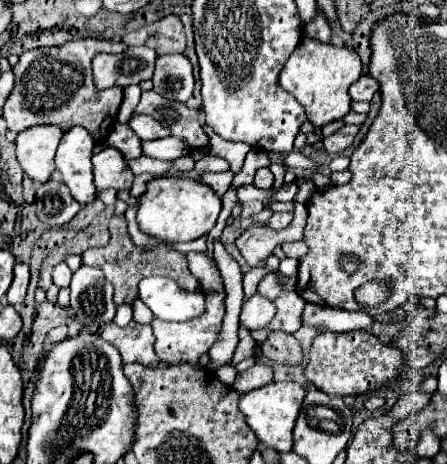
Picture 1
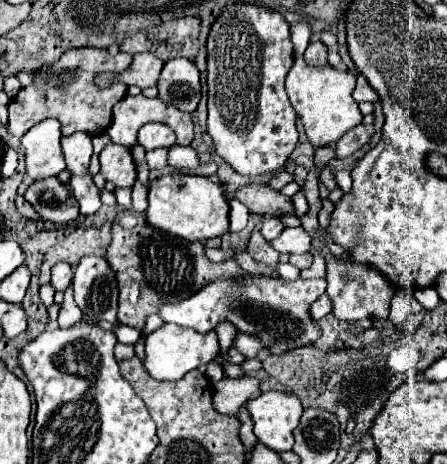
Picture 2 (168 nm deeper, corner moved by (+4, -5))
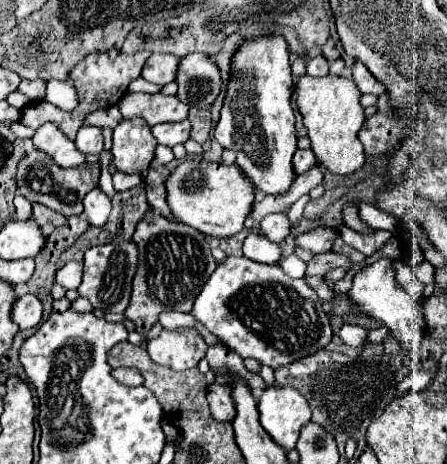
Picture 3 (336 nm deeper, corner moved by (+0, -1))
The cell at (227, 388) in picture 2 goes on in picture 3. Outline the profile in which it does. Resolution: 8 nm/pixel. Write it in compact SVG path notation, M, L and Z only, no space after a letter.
M211 384L207 388L207 402L211 416L217 422L231 422L235 418L235 402L231 398L231 388L221 384Z

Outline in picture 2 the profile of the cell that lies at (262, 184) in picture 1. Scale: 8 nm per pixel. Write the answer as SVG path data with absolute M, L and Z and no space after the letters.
M279 170L279 172L273 174L273 178L269 180L267 186L269 186L271 190L281 190L281 188L283 188L287 182L291 182L291 180L293 180L293 174L289 174L289 172L285 172L285 170Z

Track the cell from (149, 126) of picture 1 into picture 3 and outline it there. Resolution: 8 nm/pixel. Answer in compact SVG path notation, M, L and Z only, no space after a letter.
M189 120L173 122L173 124L155 124L151 128L151 132L153 132L153 136L157 138L159 144L173 148L175 144L183 144L189 138L191 124L189 124Z

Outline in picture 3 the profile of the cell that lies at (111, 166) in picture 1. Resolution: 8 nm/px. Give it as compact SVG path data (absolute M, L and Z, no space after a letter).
M121 120L113 130L115 168L125 174L145 174L157 148L151 126L143 120Z

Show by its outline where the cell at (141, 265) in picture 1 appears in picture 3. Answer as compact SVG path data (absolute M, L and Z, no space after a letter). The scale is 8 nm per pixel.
M149 212L137 226L133 242L139 246L139 268L133 278L133 294L125 316L137 324L137 332L147 334L161 312L191 312L195 296L217 266L205 236L185 224L169 222L165 216Z

